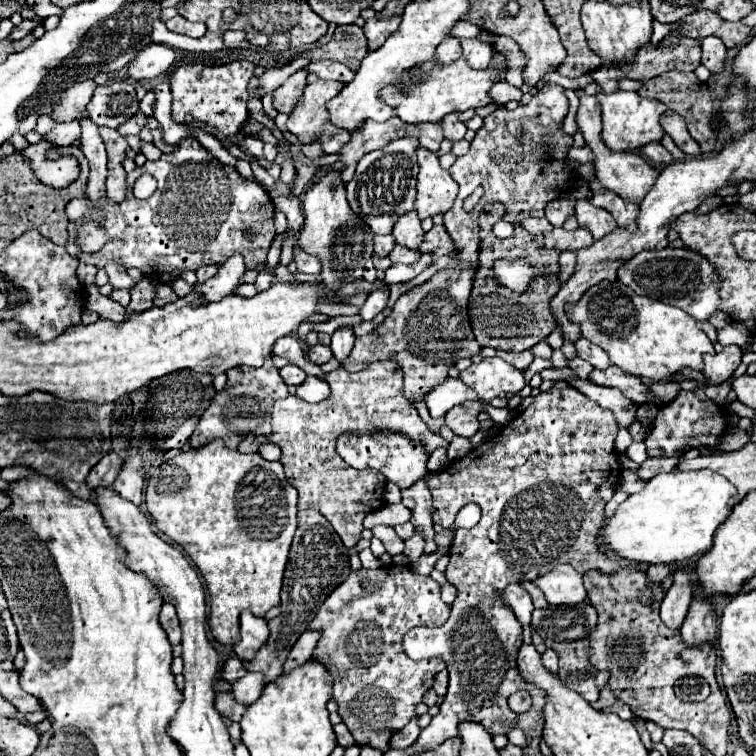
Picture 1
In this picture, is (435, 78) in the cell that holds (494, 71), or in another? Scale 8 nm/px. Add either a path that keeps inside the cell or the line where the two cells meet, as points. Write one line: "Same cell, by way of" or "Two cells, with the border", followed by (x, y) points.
Same cell, by way of (464, 76)

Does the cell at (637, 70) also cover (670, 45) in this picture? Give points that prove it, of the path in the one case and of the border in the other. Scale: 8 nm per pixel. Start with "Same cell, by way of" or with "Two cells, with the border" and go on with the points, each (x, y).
Same cell, by way of (647, 70)

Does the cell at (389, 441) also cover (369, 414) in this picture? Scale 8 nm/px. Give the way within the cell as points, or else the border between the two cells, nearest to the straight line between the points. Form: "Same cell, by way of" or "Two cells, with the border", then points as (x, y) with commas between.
Two cells, with the border (338, 439), (344, 433), (400, 432), (409, 437), (409, 440), (422, 443), (427, 454)

